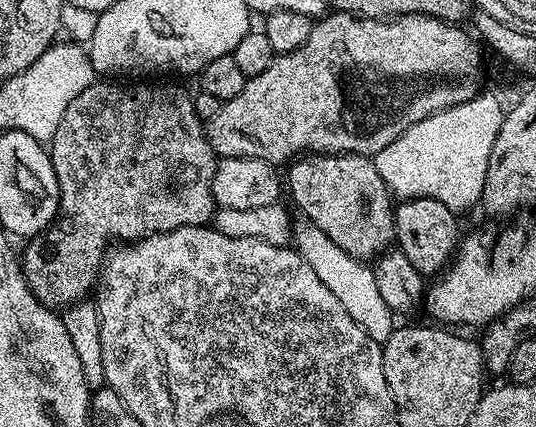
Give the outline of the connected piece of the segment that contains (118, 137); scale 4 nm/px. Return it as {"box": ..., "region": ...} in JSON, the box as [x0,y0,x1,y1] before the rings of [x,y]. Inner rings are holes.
{"box":[20,82,216,309],"region":[[[94,82],[91,87],[84,89],[84,93],[80,93],[80,97],[76,97],[76,101],[72,101],[72,105],[68,105],[68,109],[64,109],[64,117],[60,121],[56,133],[49,141],[48,150],[52,161],[52,169],[56,173],[56,181],[58,182],[56,192],[58,213],[54,216],[54,220],[50,222],[50,226],[41,231],[39,235],[33,236],[27,242],[30,244],[23,251],[21,248],[20,251],[20,264],[28,289],[32,289],[34,296],[46,307],[66,309],[71,304],[81,304],[87,298],[85,295],[90,290],[93,292],[99,282],[102,260],[112,241],[133,241],[142,239],[146,235],[155,235],[161,231],[171,231],[177,227],[200,227],[211,222],[216,210],[212,189],[210,188],[216,166],[216,156],[206,136],[203,120],[198,118],[194,108],[191,92],[186,92],[184,88],[177,87],[174,83]]]}

